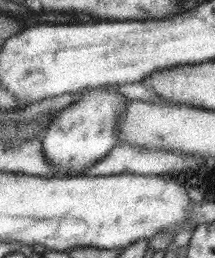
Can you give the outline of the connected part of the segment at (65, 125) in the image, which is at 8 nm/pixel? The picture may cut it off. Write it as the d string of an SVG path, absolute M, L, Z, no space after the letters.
M116 85L88 88L81 93L77 101L74 100L56 112L49 126L43 130L40 146L42 153L46 161L60 173L78 174L78 171L104 158L106 153L118 143L117 123L125 114L127 98L116 91Z

